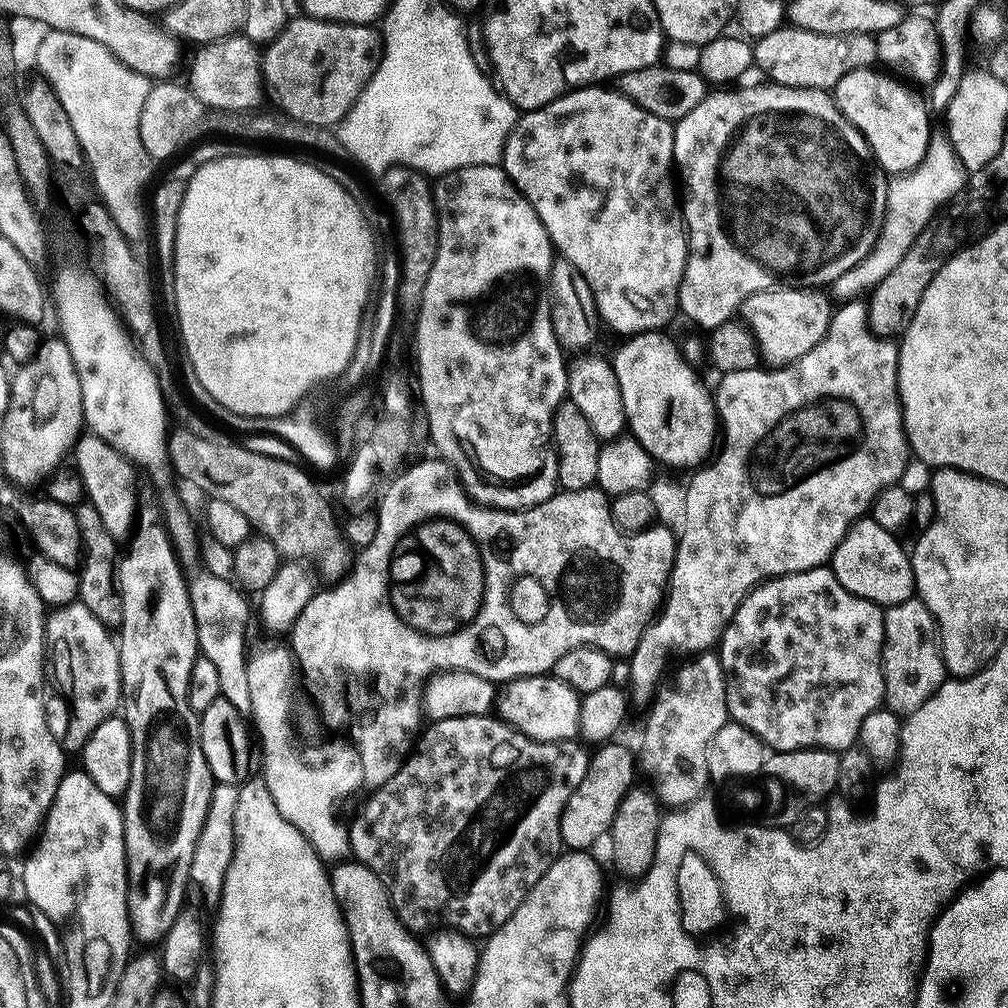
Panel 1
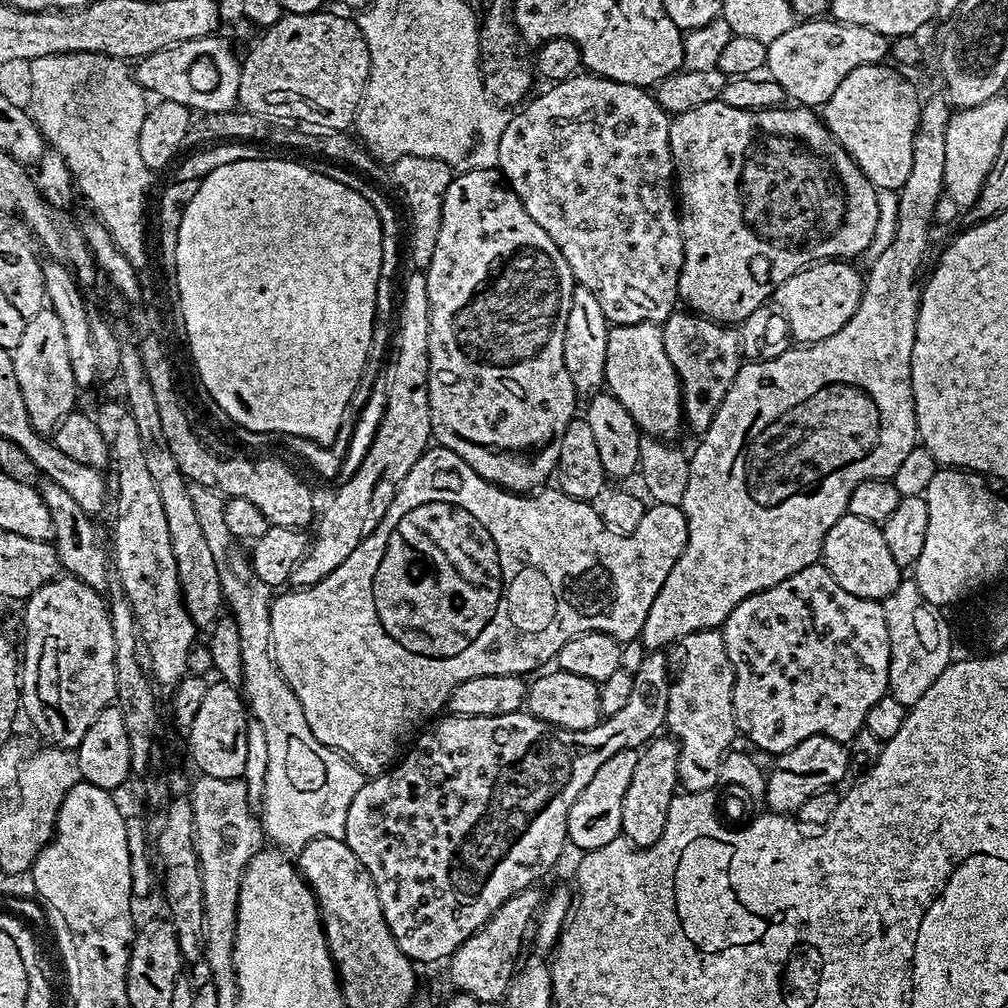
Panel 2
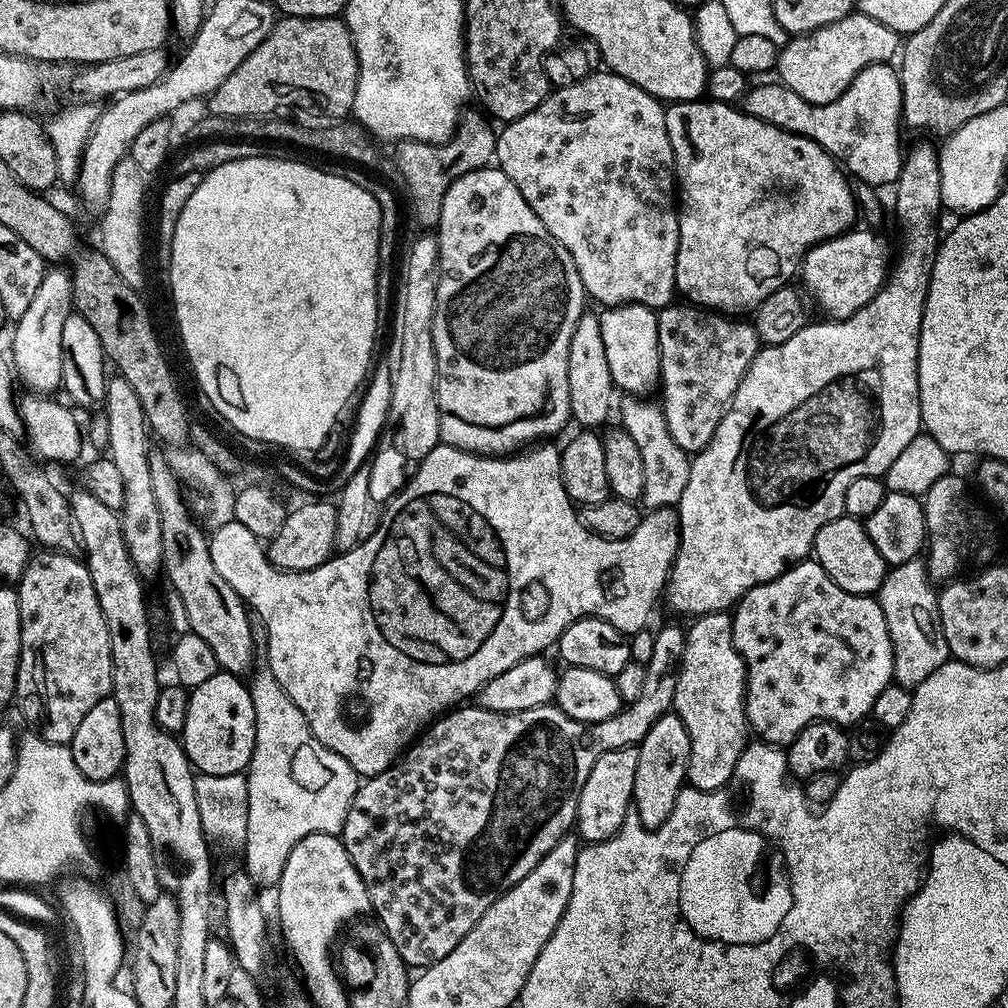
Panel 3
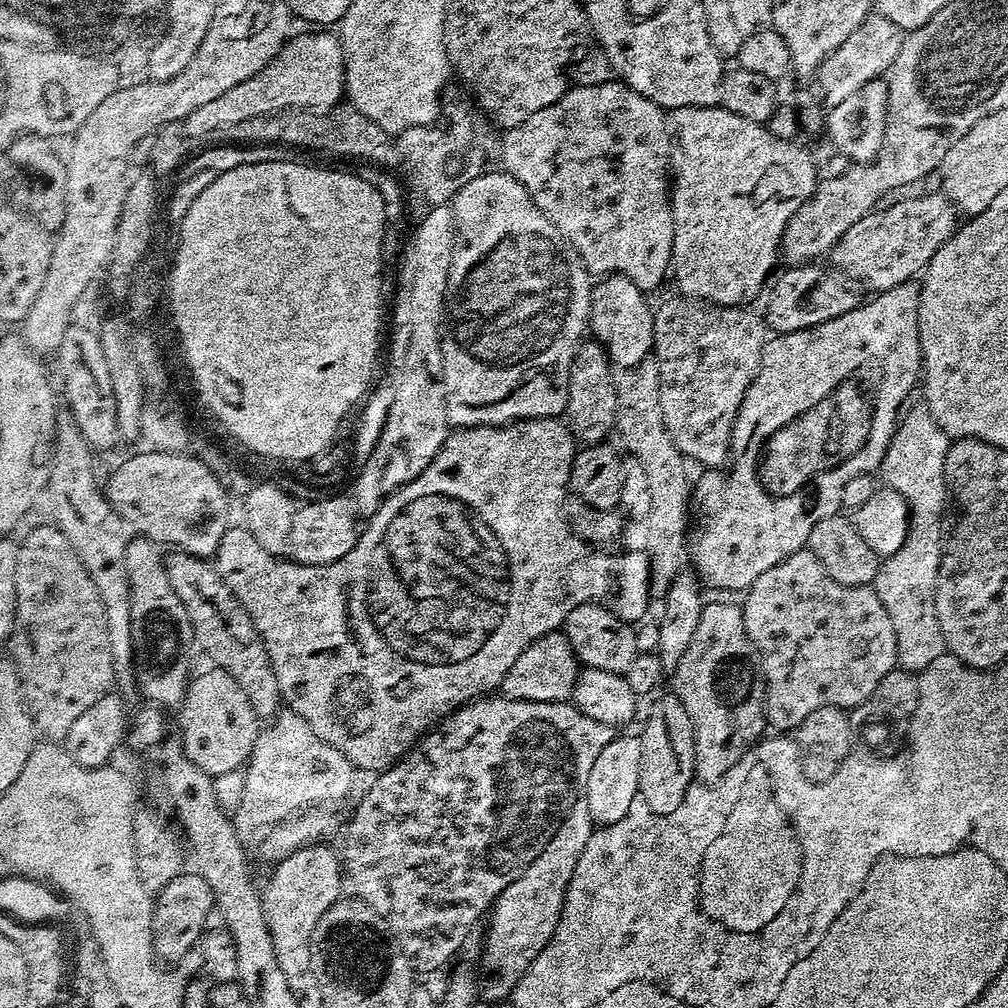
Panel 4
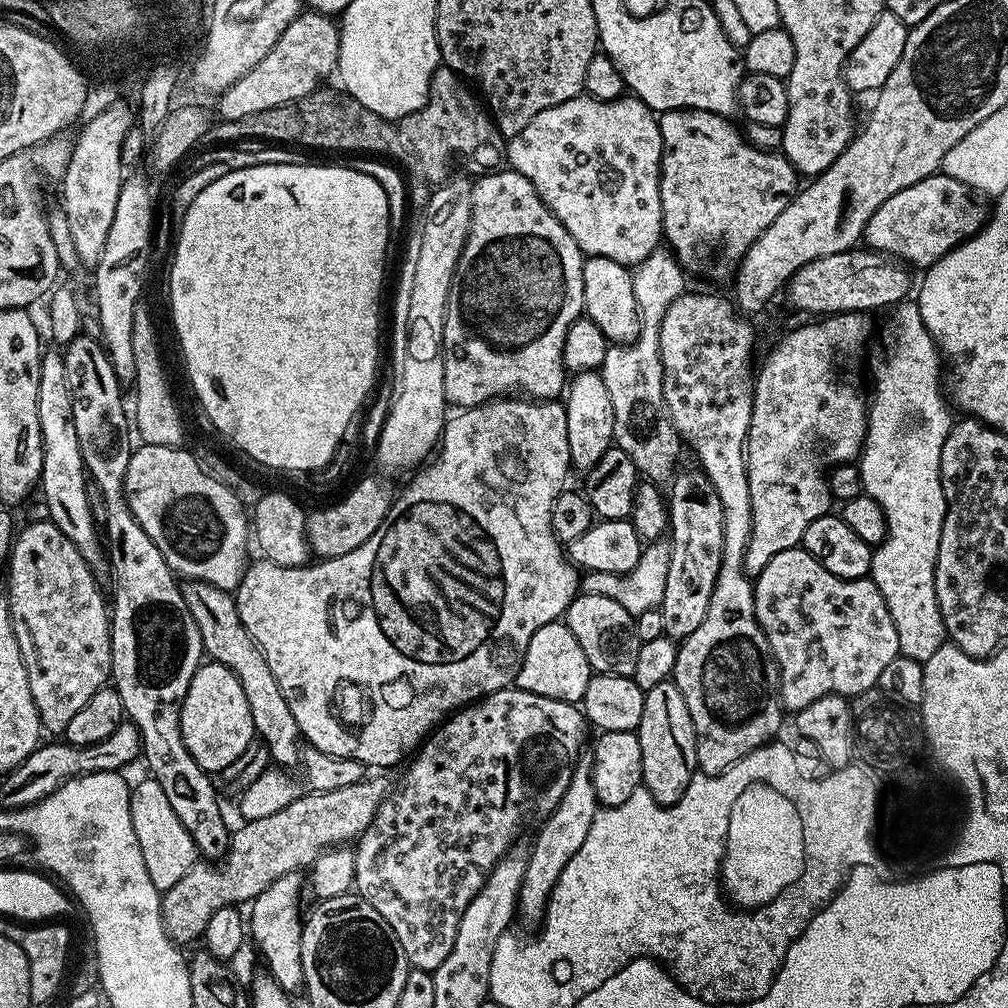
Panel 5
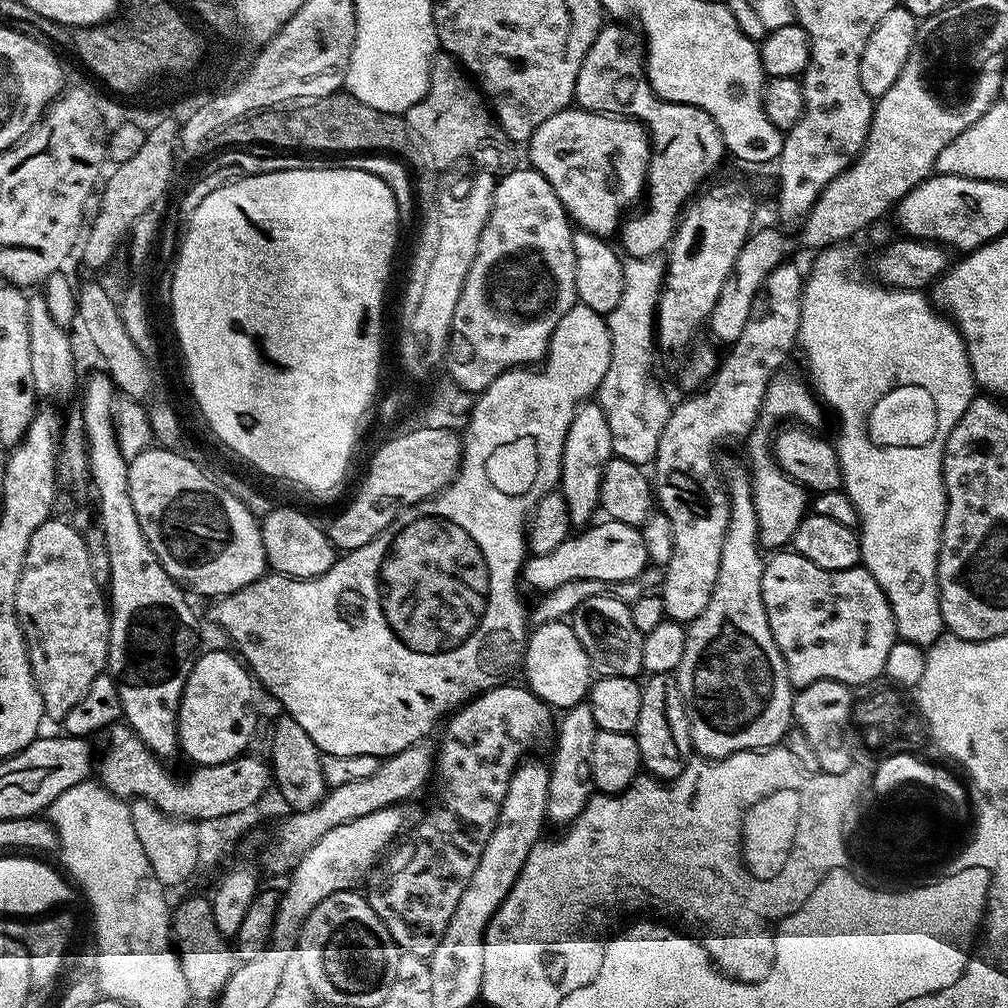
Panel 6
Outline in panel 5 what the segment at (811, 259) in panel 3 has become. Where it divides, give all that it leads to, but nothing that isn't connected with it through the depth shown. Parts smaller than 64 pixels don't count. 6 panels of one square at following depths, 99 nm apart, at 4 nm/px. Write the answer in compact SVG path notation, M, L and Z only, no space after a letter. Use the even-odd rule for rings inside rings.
M943 174L927 176L922 182L914 182L914 186L906 186L906 190L898 190L894 198L886 198L874 210L863 239L871 251L895 258L913 269L927 270L950 254L950 250L981 232L990 215L989 205L984 203L981 193L954 178Z

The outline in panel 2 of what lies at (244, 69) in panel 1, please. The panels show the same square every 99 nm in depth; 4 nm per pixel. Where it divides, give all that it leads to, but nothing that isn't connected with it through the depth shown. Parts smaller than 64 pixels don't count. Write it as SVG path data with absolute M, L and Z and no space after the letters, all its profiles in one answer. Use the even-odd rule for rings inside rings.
M213 34L172 44L149 56L139 57L134 64L134 75L145 93L156 95L160 100L185 104L189 110L200 114L230 112L240 99L241 63L241 57L236 57L231 42L223 40L220 34Z

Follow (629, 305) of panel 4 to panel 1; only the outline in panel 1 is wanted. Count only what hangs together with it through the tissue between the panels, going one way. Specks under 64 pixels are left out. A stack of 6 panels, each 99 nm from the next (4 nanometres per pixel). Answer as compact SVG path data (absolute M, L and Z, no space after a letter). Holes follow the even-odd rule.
M657 330L654 332L637 332L629 335L628 340L620 349L616 352L616 357L611 357L610 363L614 374L618 378L618 390L622 390L622 406L624 407L624 418L627 427L630 429L631 435L635 437L636 441L648 452L648 455L653 461L659 462L661 460L664 464L669 464L672 468L688 468L687 470L695 469L697 466L703 465L705 461L709 459L709 456L713 453L714 445L718 440L718 417L716 415L716 406L713 397L706 389L700 385L699 380L696 378L695 372L697 372L691 365L688 365L684 361L684 356L681 355L679 347L668 336L663 336L663 331Z

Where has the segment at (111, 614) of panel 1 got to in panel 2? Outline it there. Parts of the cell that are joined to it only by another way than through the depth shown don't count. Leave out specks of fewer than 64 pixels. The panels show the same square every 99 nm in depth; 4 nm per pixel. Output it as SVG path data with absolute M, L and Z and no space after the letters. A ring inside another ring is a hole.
M44 482L38 488L40 497L46 502L46 510L50 510L50 516L56 527L54 547L60 559L61 569L67 575L72 576L90 586L95 592L104 594L109 591L108 576L110 580L110 548L106 543L106 536L100 533L100 528L95 524L93 517L62 486L51 482Z

